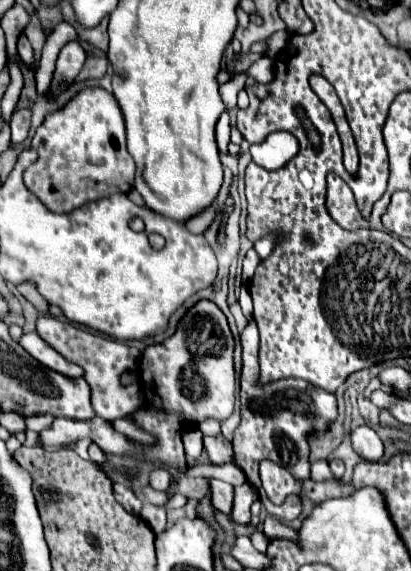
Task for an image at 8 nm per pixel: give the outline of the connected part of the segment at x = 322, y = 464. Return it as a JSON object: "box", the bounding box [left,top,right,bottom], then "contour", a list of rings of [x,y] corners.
{"box":[311,460,333,480],"contour":[[[317,460],[317,462],[311,466],[311,478],[313,478],[313,480],[329,480],[329,478],[333,478],[327,460]]]}

